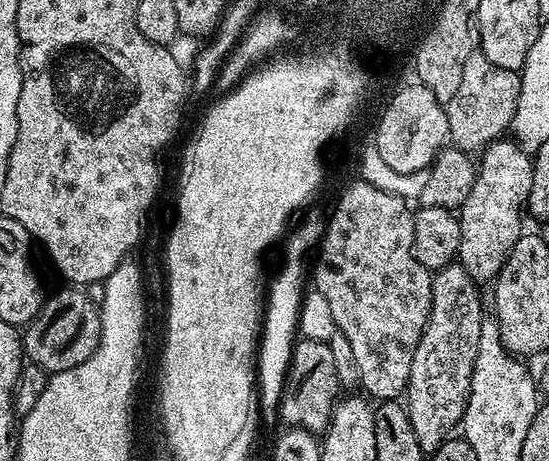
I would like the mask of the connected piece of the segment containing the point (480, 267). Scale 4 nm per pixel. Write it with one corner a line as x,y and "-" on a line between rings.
502,138
493,141
488,148
480,153
479,163
476,165
477,177
471,194
467,194
467,202
463,202
459,209
461,222
461,241
457,251
457,260
471,274
471,278
478,282
493,282
501,267
507,262
515,242
523,234
521,228
521,212
526,211
531,194
531,178
533,177
533,161
530,153
520,147
516,139

